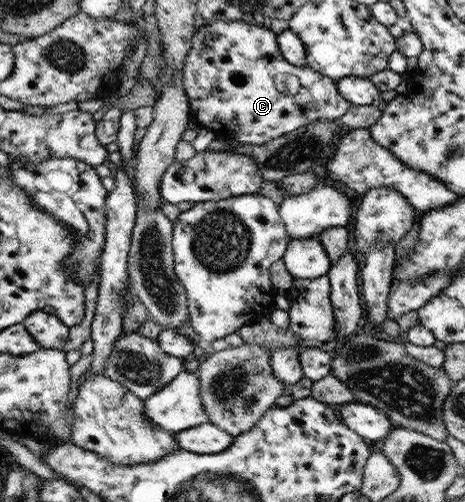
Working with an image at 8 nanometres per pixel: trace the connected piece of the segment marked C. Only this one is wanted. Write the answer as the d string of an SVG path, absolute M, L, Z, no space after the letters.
M215 21L197 28L193 47L185 59L184 89L189 96L192 123L213 133L216 138L233 140L239 144L263 145L295 132L315 121L338 119L345 116L353 102L339 93L337 81L310 66L299 66L283 57L278 46L278 35L268 24L248 21Z

